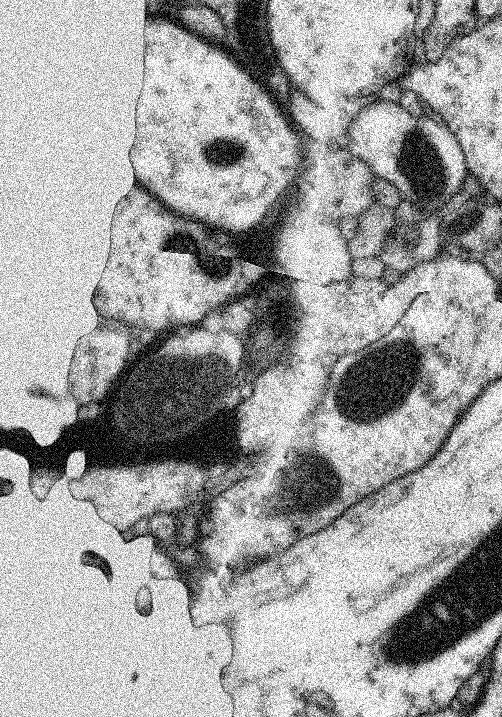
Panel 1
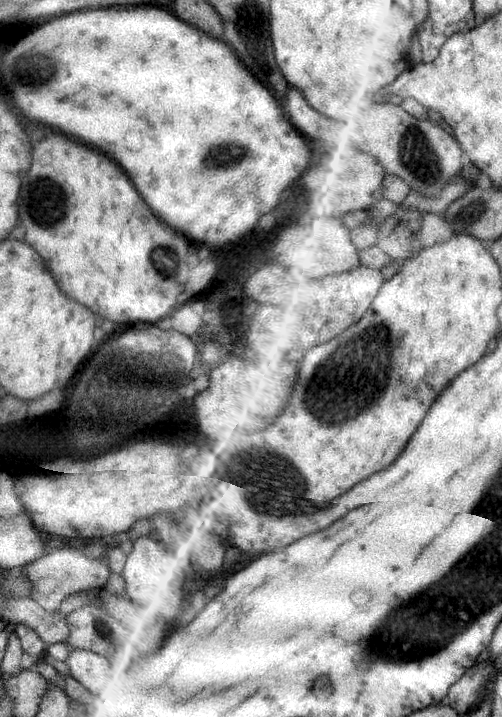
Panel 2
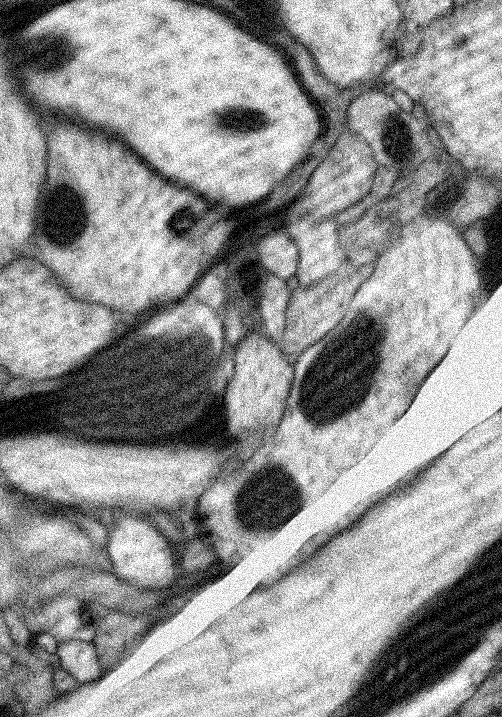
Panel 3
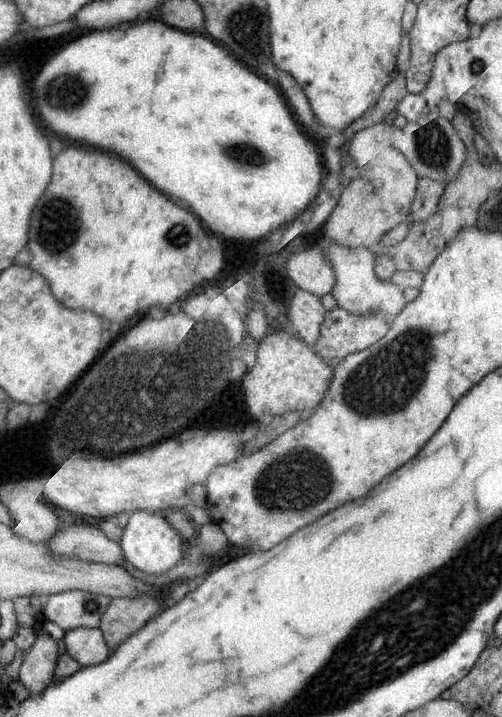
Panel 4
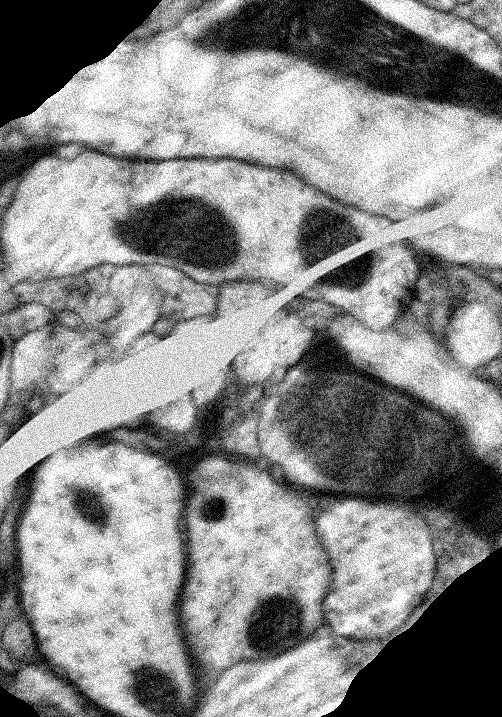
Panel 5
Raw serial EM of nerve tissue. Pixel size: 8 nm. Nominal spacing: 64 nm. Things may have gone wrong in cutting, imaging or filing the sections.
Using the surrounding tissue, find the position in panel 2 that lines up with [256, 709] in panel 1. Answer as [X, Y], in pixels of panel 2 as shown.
[263, 701]

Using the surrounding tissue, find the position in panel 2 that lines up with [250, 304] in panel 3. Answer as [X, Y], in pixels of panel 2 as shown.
[229, 333]

